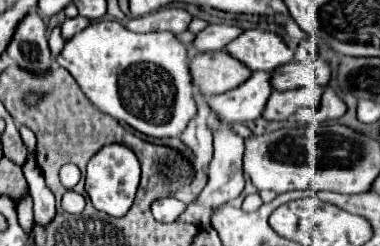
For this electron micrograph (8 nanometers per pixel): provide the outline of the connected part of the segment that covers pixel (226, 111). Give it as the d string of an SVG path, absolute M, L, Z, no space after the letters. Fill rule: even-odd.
M252 72L252 76L234 90L208 98L208 106L212 114L226 122L250 122L262 116L262 108L272 92L268 72Z

